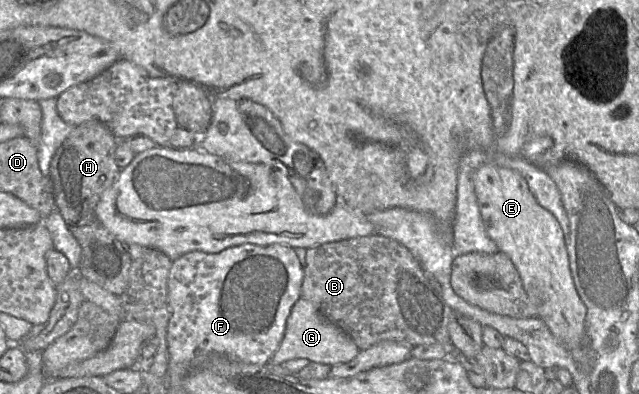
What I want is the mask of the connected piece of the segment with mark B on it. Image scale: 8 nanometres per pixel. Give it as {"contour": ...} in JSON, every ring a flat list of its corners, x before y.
{"contour":[[378,234,345,239,335,242,328,242,315,247,307,248,306,259,304,264,304,275,301,286,301,297,309,300,318,311,326,316,330,321,346,332,360,350,366,349,380,341,392,340,401,343,407,343,412,346,426,344,441,344,445,351,444,359,447,361,457,361,454,359,454,350,457,349,451,342,448,333,448,323,452,314,452,309,446,303,442,296,442,287,438,280,428,274,412,255,412,253,401,243,394,239,384,237]]}

